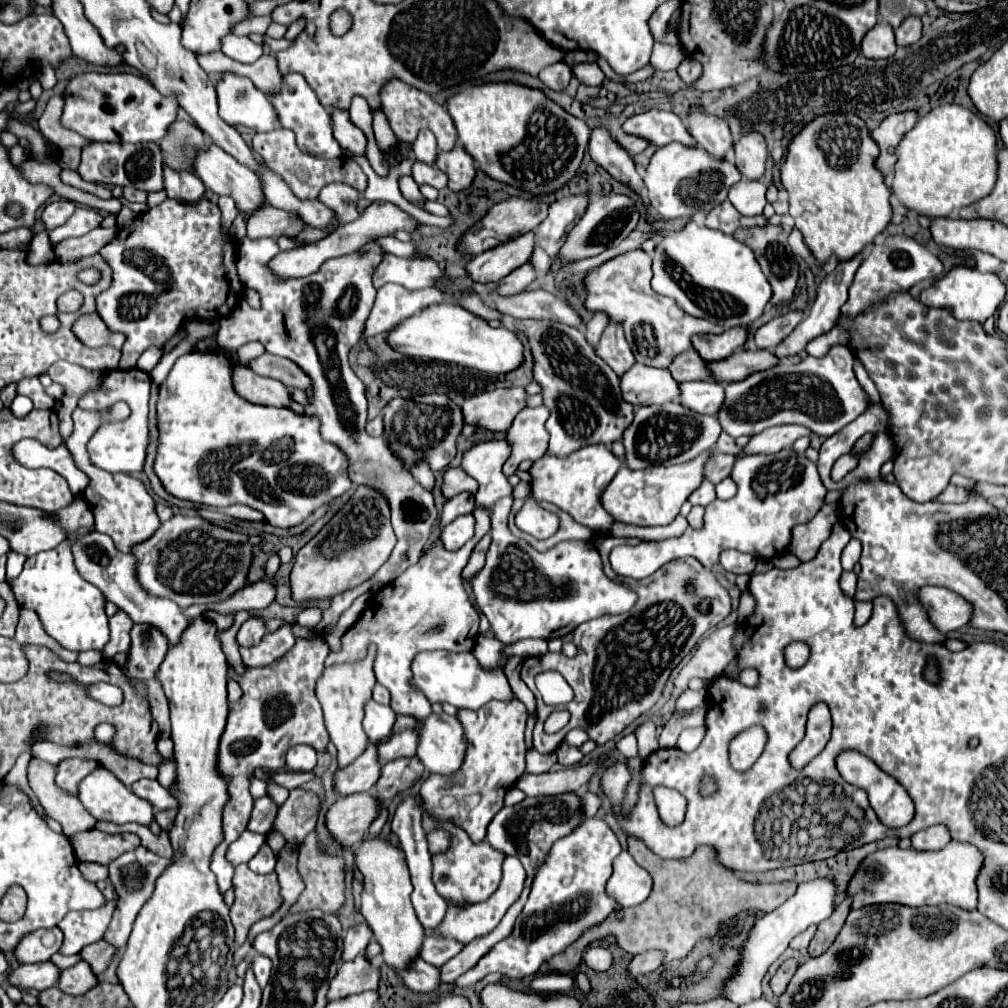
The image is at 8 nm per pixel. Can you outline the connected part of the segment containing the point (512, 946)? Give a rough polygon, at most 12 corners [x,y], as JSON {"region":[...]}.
{"region":[[600,819],[554,841],[514,931],[456,987],[540,965],[620,905]]}

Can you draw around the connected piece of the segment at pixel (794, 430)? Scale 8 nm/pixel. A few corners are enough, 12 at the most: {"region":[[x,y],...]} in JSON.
{"region":[[798,425],[770,427],[752,435],[736,459],[750,453],[776,453],[802,435]]}

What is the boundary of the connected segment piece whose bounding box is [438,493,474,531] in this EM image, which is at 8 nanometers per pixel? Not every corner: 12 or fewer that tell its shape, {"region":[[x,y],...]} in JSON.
{"region":[[470,493],[446,501],[438,519],[442,531],[456,517],[474,509]]}

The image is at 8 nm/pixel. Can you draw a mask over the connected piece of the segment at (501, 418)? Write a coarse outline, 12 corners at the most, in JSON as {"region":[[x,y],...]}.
{"region":[[522,387],[462,403],[464,423],[506,433],[526,407]]}

